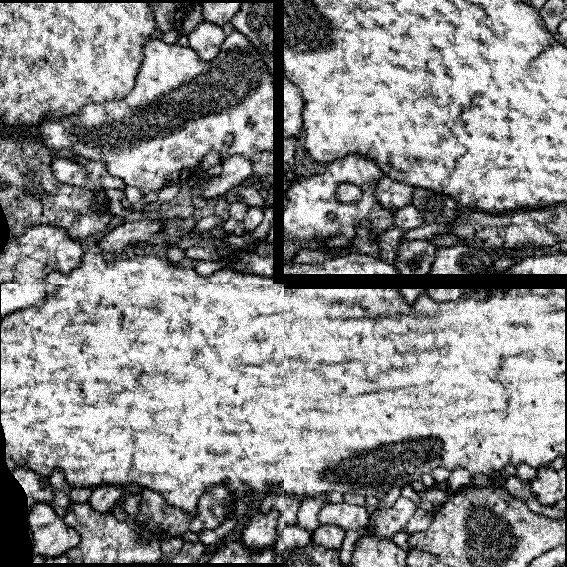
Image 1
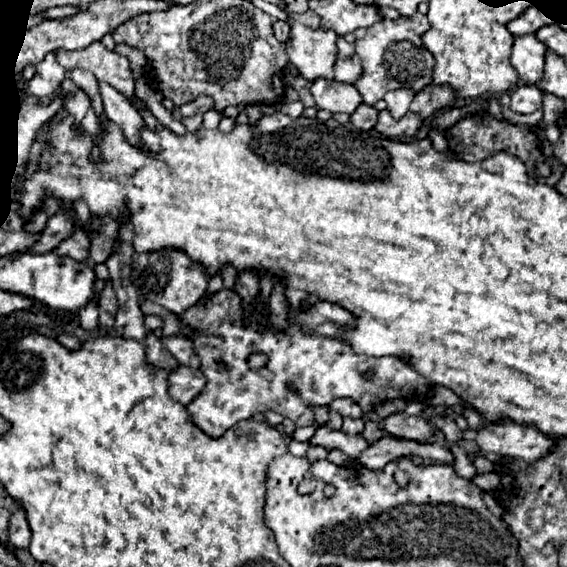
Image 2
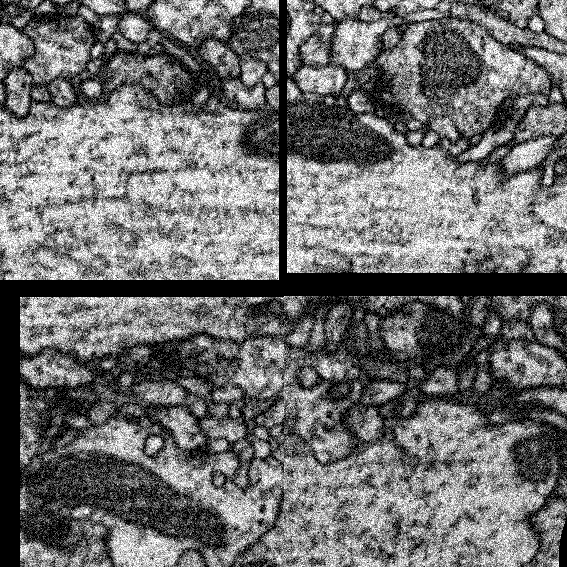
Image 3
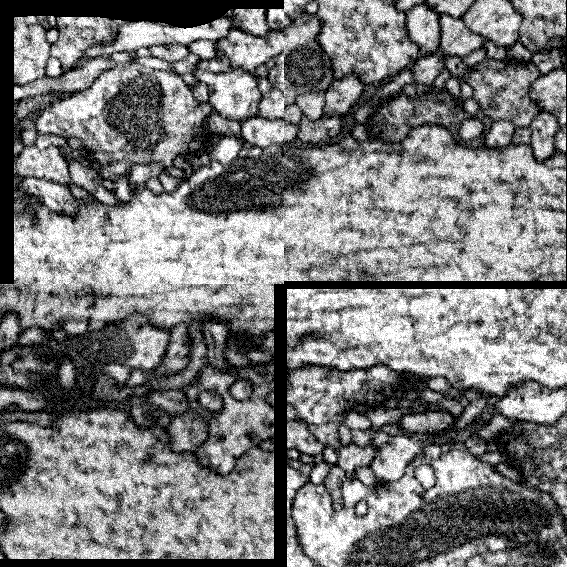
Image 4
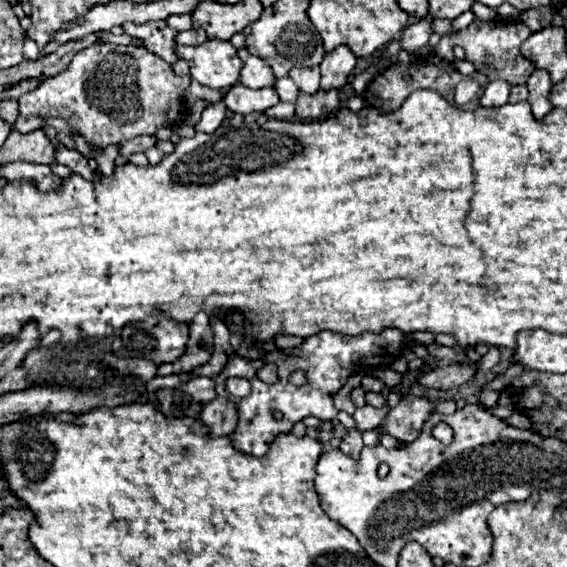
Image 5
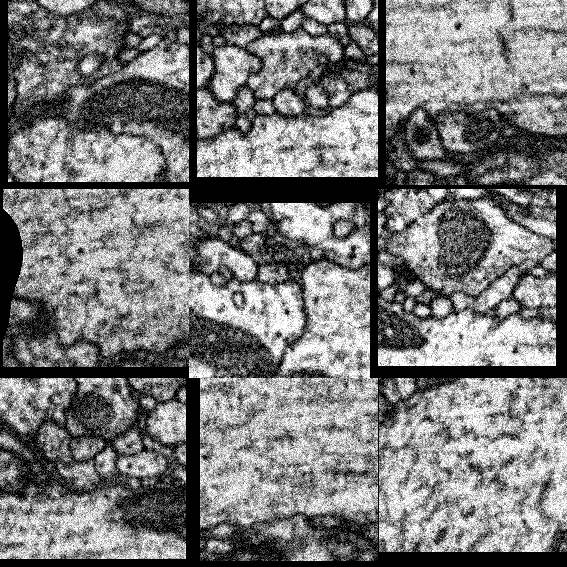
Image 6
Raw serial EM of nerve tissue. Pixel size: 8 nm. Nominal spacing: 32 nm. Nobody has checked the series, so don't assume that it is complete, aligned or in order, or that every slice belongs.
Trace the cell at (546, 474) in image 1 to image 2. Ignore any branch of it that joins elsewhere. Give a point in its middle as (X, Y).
(105, 65)

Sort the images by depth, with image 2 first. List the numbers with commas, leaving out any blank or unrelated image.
2, 3, 4, 5, 6, 1

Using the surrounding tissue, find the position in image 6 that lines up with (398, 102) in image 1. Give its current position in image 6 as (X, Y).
(406, 476)

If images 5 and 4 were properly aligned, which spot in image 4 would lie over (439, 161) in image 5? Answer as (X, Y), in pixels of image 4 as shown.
(437, 197)

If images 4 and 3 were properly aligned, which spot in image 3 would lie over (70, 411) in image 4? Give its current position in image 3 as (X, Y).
(478, 406)

